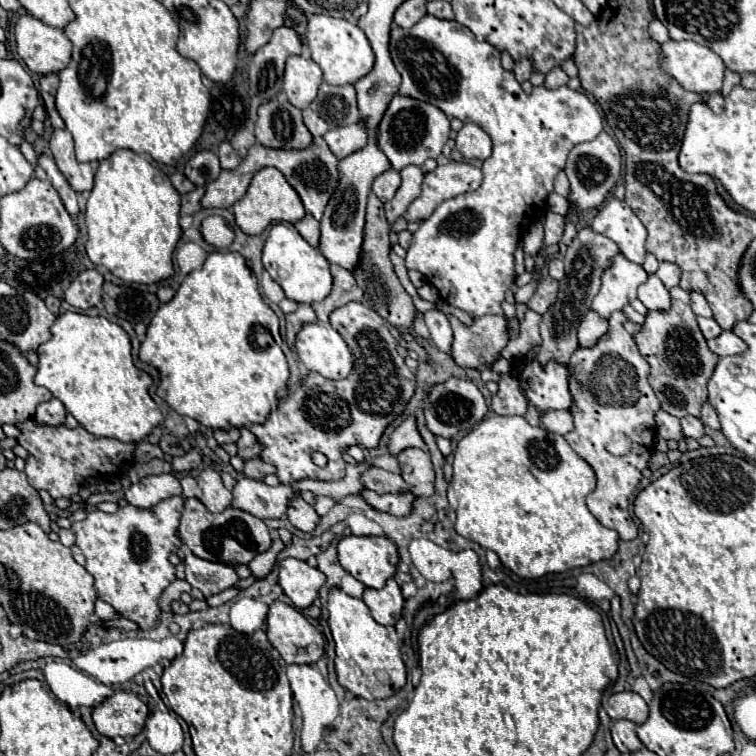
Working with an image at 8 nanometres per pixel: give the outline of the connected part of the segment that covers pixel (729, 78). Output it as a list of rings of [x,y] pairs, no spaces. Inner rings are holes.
[[[725,71],[725,81],[723,81],[723,89],[721,89],[721,95],[727,97],[729,91],[741,83],[741,75],[735,73],[735,71]]]

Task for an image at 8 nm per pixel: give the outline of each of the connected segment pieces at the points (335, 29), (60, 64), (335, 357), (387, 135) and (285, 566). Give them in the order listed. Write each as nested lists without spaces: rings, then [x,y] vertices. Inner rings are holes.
[[[311,15],[305,39],[311,51],[311,59],[323,69],[323,77],[329,85],[353,85],[355,81],[365,77],[375,65],[375,53],[365,33],[345,19],[335,19],[329,15]]]
[[[29,13],[19,17],[15,37],[19,57],[33,73],[59,73],[71,59],[71,41],[65,31],[49,27]]]
[[[303,325],[297,333],[295,349],[309,371],[317,371],[327,379],[345,379],[353,369],[351,349],[333,327]]]
[[[395,95],[377,125],[377,147],[385,153],[391,167],[401,171],[407,165],[423,165],[427,159],[437,159],[445,141],[449,139],[449,119],[443,111],[425,101],[415,101],[409,97]]]
[[[283,559],[279,563],[279,585],[297,609],[307,609],[323,583],[325,575],[301,559]]]

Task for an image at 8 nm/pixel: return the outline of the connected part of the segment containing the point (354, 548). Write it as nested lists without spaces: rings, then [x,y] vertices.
[[[347,535],[339,539],[337,553],[343,569],[371,589],[381,589],[399,563],[397,547],[387,537]]]

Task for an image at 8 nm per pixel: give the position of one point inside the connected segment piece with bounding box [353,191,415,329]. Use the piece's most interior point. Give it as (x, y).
(383, 291)

